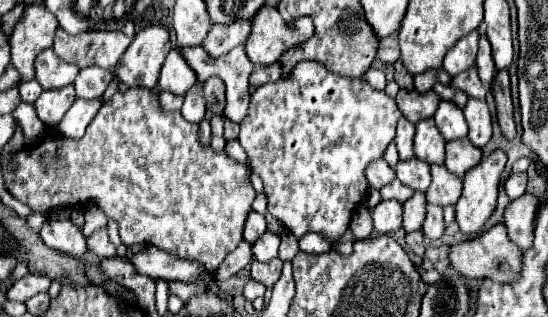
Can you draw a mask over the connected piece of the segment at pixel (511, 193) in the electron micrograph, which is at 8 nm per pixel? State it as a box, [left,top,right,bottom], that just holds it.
[505,174,527,200]

